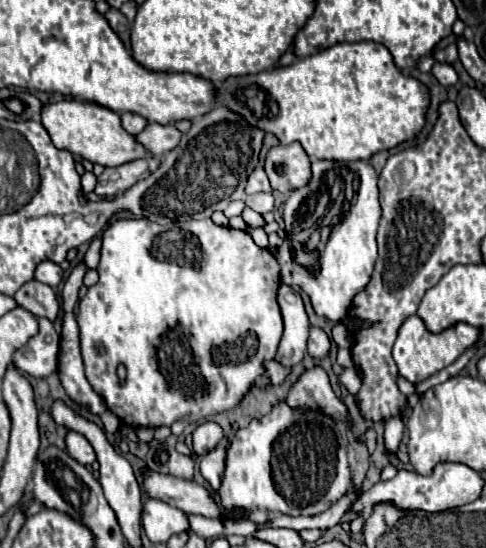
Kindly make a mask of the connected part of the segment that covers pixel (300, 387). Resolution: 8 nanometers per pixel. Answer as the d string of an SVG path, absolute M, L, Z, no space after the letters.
M319 365L305 369L301 373L301 377L289 389L287 403L289 403L289 407L309 405L311 409L321 409L323 413L329 413L331 417L339 413L339 417L343 421L349 419L345 405L333 393L333 389L329 385L329 377L327 377L325 369Z

